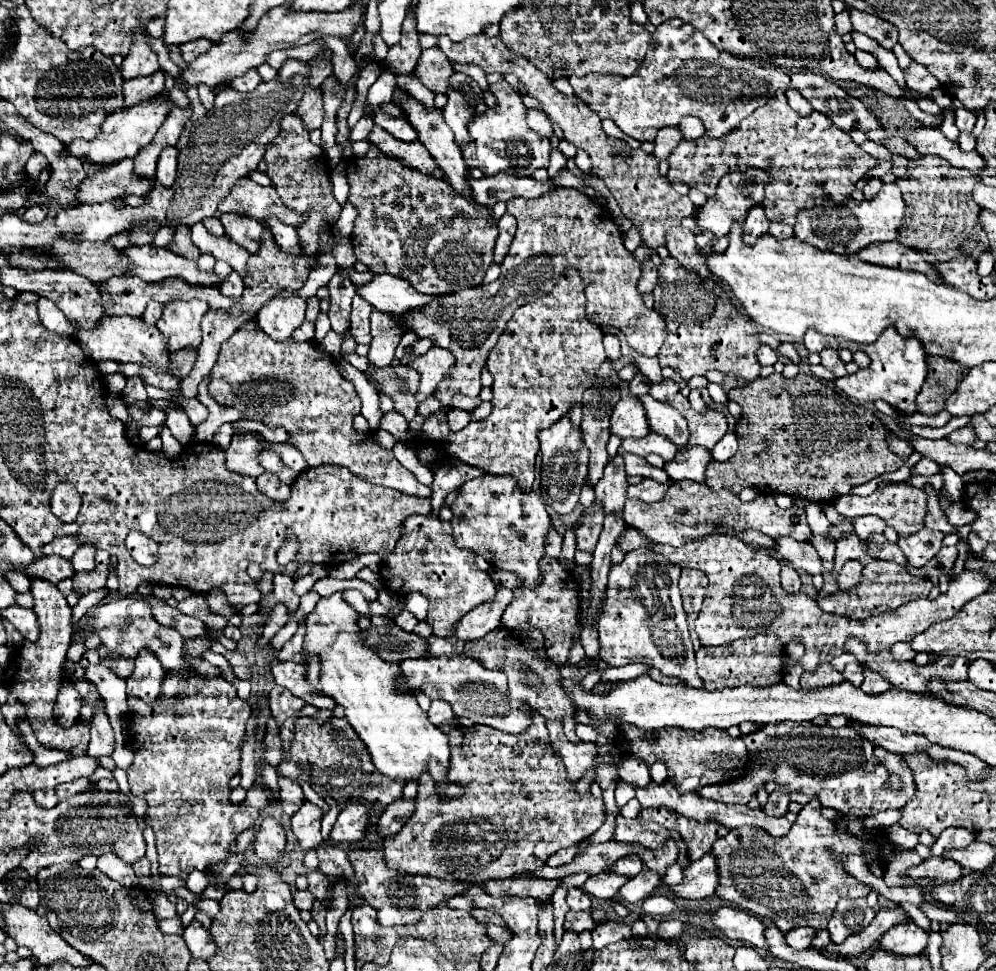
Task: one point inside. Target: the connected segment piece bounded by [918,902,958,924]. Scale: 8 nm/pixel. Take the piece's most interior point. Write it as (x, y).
(937, 913)

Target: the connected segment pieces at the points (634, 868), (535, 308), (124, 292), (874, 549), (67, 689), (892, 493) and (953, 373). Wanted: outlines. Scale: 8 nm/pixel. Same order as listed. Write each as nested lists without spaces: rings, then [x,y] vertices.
[[[636,854],[622,856],[618,860],[618,864],[614,864],[614,872],[622,874],[622,876],[628,876],[628,878],[634,878],[636,874],[640,874],[642,868],[644,868],[644,864],[642,864],[642,860],[638,860]]]
[[[566,268],[550,294],[534,300],[532,304],[524,304],[514,312],[494,352],[490,352],[486,364],[486,368],[494,376],[492,412],[486,420],[470,422],[464,430],[448,436],[446,450],[450,456],[460,458],[464,464],[482,468],[488,474],[516,476],[522,490],[526,492],[532,490],[534,460],[540,446],[536,432],[548,428],[558,418],[568,414],[572,408],[572,400],[576,402],[582,400],[584,390],[592,386],[600,364],[606,360],[606,352],[602,346],[604,334],[600,326],[590,324],[586,320],[584,304],[586,304],[586,296],[584,296],[582,280],[578,280],[578,272],[574,272],[574,268]]]
[[[114,276],[108,282],[100,284],[100,294],[102,294],[102,302],[108,308],[108,314],[130,314],[130,316],[142,316],[146,310],[146,304],[150,300],[156,302],[166,302],[166,300],[206,300],[210,304],[210,308],[232,308],[236,306],[236,302],[240,300],[226,300],[226,296],[220,294],[218,288],[190,288],[190,284],[182,284],[182,280],[162,280],[162,282],[144,282],[142,278],[136,276]]]
[[[874,532],[874,534],[866,540],[866,546],[868,546],[870,556],[876,558],[876,560],[894,560],[894,562],[900,564],[900,566],[908,566],[908,560],[906,560],[906,556],[902,554],[902,550],[898,548],[898,544],[890,544],[884,534],[876,534],[876,532]]]
[[[70,682],[62,686],[54,706],[54,718],[58,720],[58,724],[62,728],[70,728],[78,720],[80,708],[82,708],[82,700],[80,700],[80,694],[74,690],[74,684]]]
[[[900,482],[900,484],[886,484],[884,488],[878,488],[874,494],[870,494],[868,498],[862,496],[840,496],[834,502],[836,510],[844,516],[856,518],[856,516],[866,516],[866,514],[874,514],[878,518],[882,518],[888,526],[896,528],[896,532],[900,536],[910,536],[916,534],[918,530],[924,528],[924,516],[926,516],[926,492],[920,488],[910,486],[908,482]]]
[[[928,356],[926,362],[928,362],[928,376],[918,394],[916,404],[918,412],[936,414],[944,410],[946,398],[960,384],[968,368],[962,368],[962,364],[950,364],[950,360],[942,360],[940,356]]]

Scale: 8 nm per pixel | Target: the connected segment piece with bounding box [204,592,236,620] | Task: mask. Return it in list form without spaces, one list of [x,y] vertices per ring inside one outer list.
[[[206,592],[204,598],[206,598],[206,602],[210,604],[210,608],[212,608],[216,614],[224,616],[226,620],[230,620],[232,616],[236,616],[234,610],[228,608],[228,602],[226,602],[226,598],[222,596],[222,592]]]

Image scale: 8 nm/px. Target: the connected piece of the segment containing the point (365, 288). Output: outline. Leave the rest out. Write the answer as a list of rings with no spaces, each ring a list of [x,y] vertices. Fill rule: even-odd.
[[[378,274],[368,284],[358,284],[356,294],[362,296],[374,310],[390,312],[398,316],[398,312],[408,312],[410,308],[424,308],[434,302],[438,296],[422,296],[414,292],[406,280],[396,280],[394,276]]]

